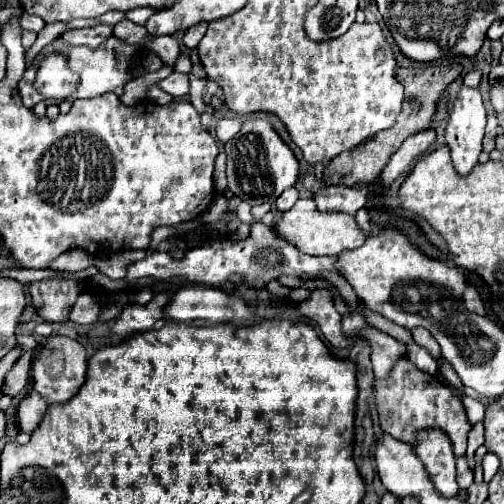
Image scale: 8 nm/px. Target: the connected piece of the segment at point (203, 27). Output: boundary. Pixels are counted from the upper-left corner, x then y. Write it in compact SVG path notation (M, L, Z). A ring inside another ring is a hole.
M199 23L199 25L193 25L193 27L189 27L189 29L185 31L183 45L185 45L187 49L195 49L195 47L199 45L201 37L205 35L205 31L207 31L207 23Z

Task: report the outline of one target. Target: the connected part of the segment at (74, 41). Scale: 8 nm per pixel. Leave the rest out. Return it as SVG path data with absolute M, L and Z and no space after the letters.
M97 25L87 29L71 29L65 35L61 35L61 39L71 45L87 45L91 49L97 49L111 35L113 35L113 25Z

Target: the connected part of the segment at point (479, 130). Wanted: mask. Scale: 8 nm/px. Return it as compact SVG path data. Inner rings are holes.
M461 87L453 111L445 127L445 141L451 149L453 167L459 175L467 175L481 153L485 133L485 107L479 89Z

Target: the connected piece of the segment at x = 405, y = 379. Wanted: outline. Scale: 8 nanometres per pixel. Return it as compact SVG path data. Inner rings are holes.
M401 357L385 379L375 379L375 407L379 413L379 425L385 433L409 445L417 443L417 433L427 427L437 427L447 433L455 457L463 457L467 449L467 433L471 429L461 397L443 385L437 377L419 371L407 357Z

